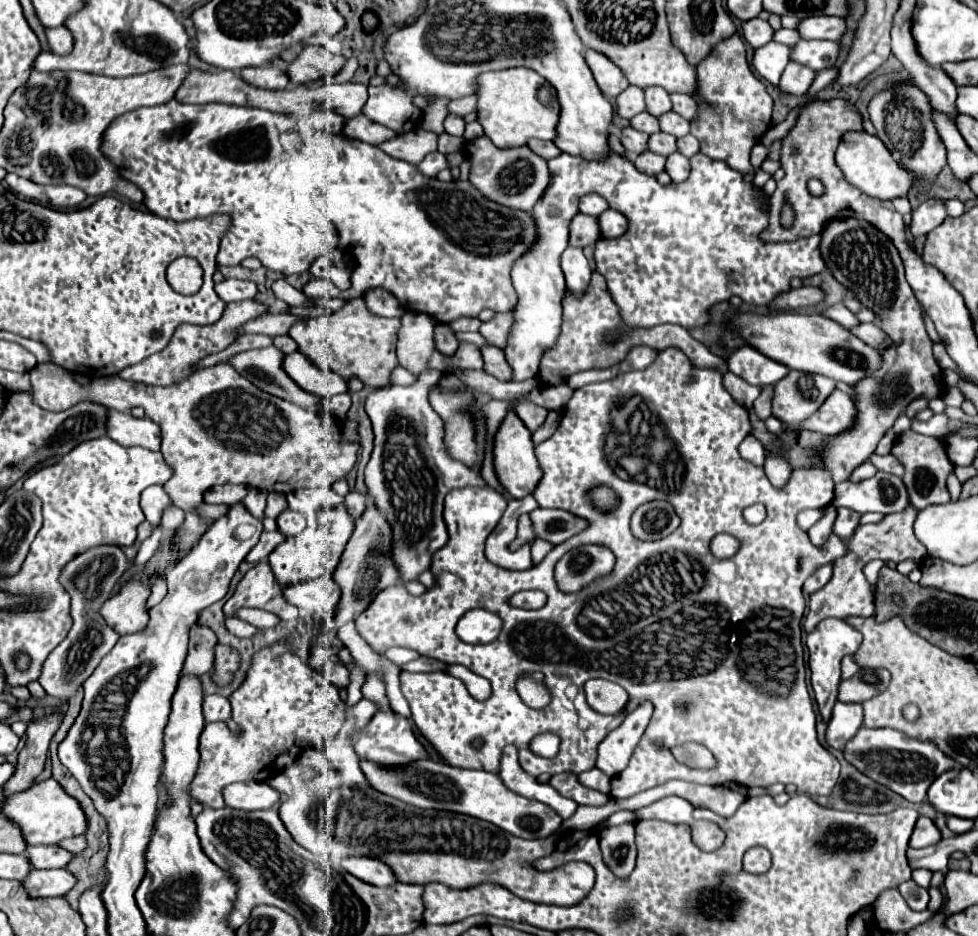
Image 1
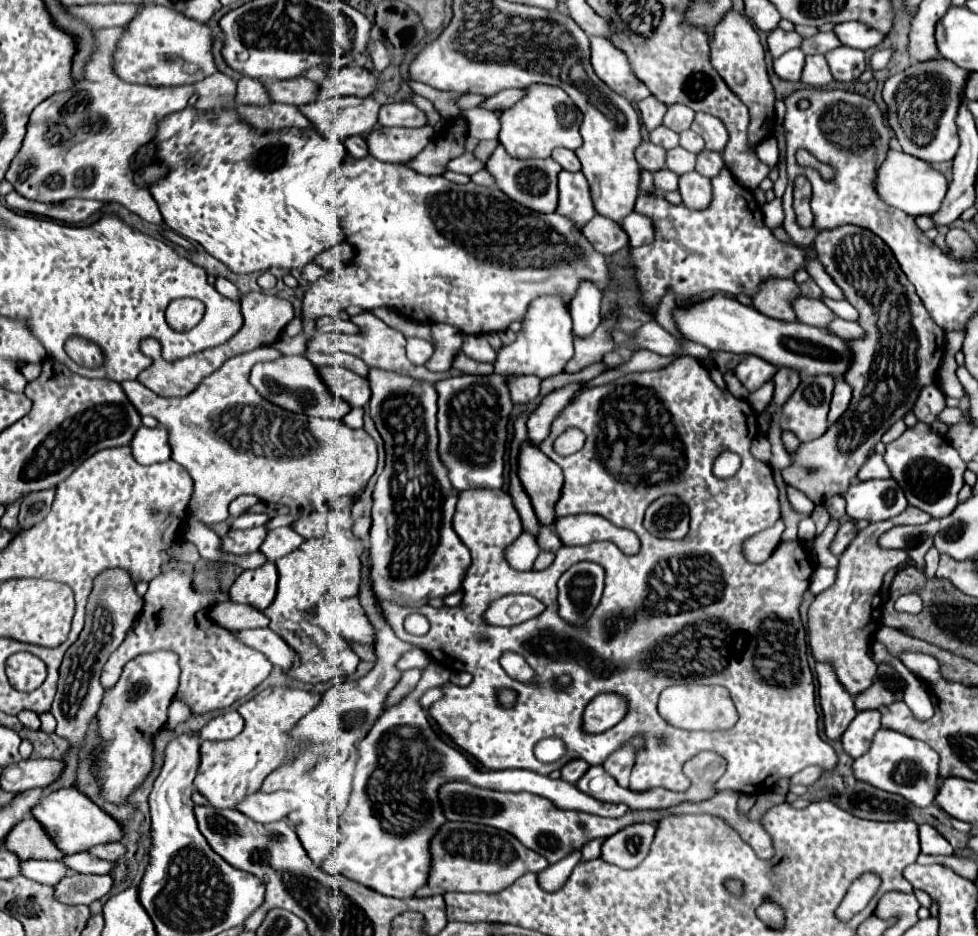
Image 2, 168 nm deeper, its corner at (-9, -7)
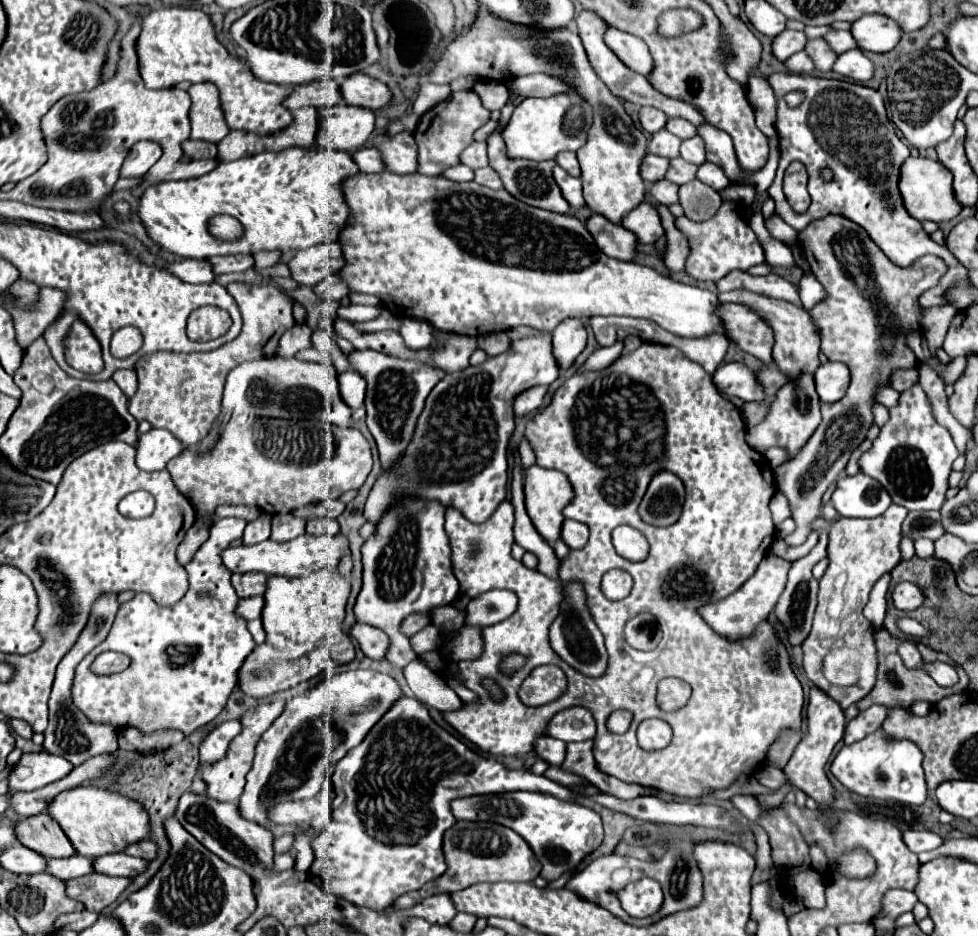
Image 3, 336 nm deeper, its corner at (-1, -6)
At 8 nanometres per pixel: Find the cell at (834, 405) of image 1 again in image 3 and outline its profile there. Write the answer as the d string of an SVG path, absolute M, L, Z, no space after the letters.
M827 362L817 368L815 382L817 382L817 394L823 404L837 402L849 386L849 370L845 364Z

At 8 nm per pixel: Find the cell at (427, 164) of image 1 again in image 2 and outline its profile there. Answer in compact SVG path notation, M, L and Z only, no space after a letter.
M467 151L467 153L463 153L461 157L453 159L447 169L457 171L457 173L465 173L465 175L473 175L473 173L477 173L477 171L483 169L483 167L485 167L485 165L483 165L471 151Z

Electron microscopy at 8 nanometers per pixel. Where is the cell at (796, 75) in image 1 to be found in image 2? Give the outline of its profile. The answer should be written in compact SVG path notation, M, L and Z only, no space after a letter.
M809 55L807 57L801 81L811 85L811 87L825 87L833 81L829 65L825 61L825 55Z

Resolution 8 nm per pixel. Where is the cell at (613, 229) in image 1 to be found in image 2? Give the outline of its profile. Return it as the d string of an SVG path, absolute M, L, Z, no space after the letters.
M633 211L631 215L627 215L623 219L621 227L627 231L631 247L641 247L641 245L647 245L647 243L651 243L655 239L653 221L647 215L641 215L637 211Z

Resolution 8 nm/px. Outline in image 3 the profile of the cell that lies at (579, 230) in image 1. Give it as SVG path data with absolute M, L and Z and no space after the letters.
M591 214L585 226L603 254L615 260L633 260L637 240L635 234L625 230L621 224L613 224L601 214Z

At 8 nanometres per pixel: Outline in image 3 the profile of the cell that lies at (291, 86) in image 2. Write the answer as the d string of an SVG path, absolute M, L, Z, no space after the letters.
M315 80L311 84L299 84L293 86L291 96L283 100L283 106L289 110L297 110L301 106L313 106L313 108L323 108L323 106L333 106L341 102L339 96L339 84L329 80L329 90L323 86L323 82Z

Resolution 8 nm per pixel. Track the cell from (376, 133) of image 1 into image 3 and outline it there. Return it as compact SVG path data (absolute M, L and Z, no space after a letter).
M399 132L395 136L377 134L373 144L375 148L381 150L383 164L389 172L395 174L417 172L417 144L413 132Z

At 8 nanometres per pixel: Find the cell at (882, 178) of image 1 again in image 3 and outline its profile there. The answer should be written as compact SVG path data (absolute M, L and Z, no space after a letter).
M909 156L899 170L899 192L903 198L905 210L917 218L917 220L933 220L933 222L943 222L951 220L953 216L959 214L961 204L955 202L955 196L951 192L951 174L947 168L943 168L941 162L933 162L929 158L921 156Z

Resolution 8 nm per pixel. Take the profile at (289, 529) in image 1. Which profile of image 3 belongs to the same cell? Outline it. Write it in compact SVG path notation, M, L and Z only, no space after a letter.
M319 518L319 522L311 528L315 528L315 530L311 530L311 534L327 534L327 536L339 534L339 524L337 524L337 520L331 520L331 518Z

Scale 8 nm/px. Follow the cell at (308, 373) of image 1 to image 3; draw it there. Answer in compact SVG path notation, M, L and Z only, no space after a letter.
M345 370L339 374L339 392L341 398L345 400L345 404L353 410L363 406L363 398L365 398L365 378L355 372L355 370Z

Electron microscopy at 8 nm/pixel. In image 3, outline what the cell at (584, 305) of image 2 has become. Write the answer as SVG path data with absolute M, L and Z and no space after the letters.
M565 318L553 330L553 352L561 370L567 370L587 344L587 330L581 318Z

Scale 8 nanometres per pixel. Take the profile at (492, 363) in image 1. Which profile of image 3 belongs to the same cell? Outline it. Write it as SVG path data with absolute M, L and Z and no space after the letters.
M533 386L533 388L527 388L525 392L521 392L519 396L515 396L515 404L513 404L515 414L523 416L523 414L539 408L545 392L547 392L547 386Z

